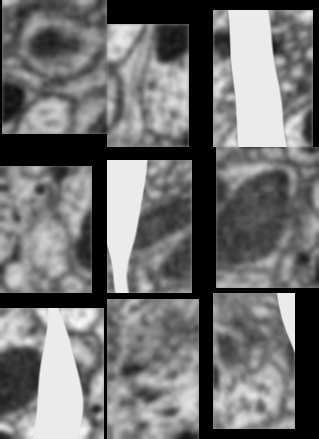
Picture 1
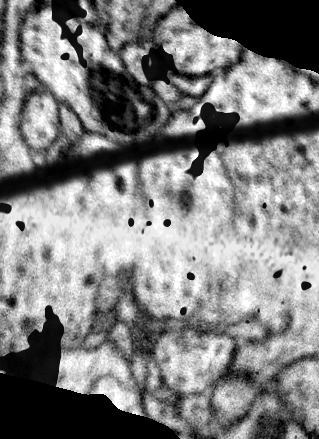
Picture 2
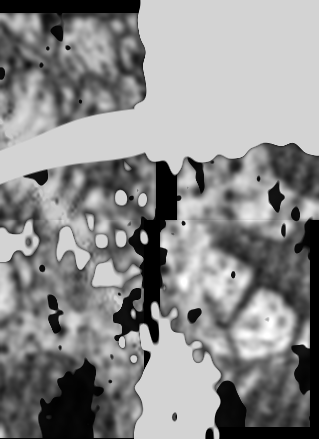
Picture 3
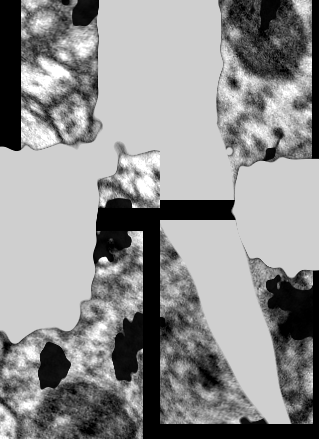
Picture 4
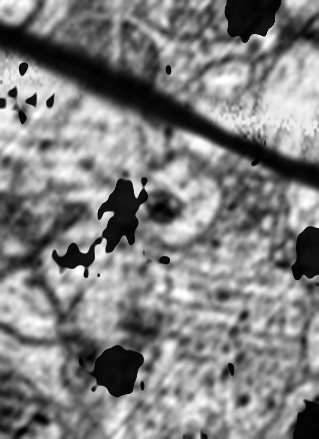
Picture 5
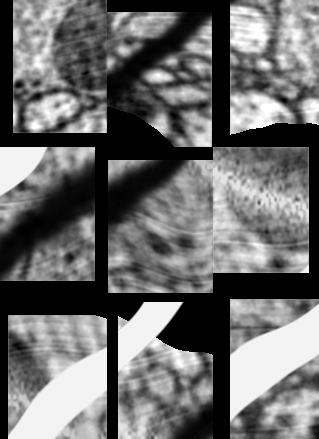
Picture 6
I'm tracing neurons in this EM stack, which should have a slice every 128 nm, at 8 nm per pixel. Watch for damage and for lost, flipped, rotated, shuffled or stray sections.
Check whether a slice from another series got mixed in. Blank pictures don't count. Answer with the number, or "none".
1

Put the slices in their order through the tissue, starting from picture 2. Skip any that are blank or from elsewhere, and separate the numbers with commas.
2, 5, 4, 3, 6

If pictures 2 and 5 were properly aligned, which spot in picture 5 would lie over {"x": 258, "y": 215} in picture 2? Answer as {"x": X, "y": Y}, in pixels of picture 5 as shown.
{"x": 173, "y": 288}

